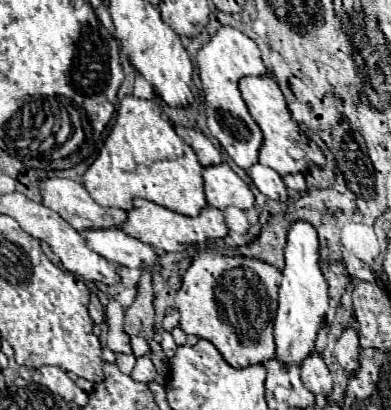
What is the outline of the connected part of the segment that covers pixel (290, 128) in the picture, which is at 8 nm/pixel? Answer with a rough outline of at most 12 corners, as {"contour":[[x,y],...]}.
{"contour":[[271,76],[239,90],[263,130],[259,162],[277,174],[323,168]]}

